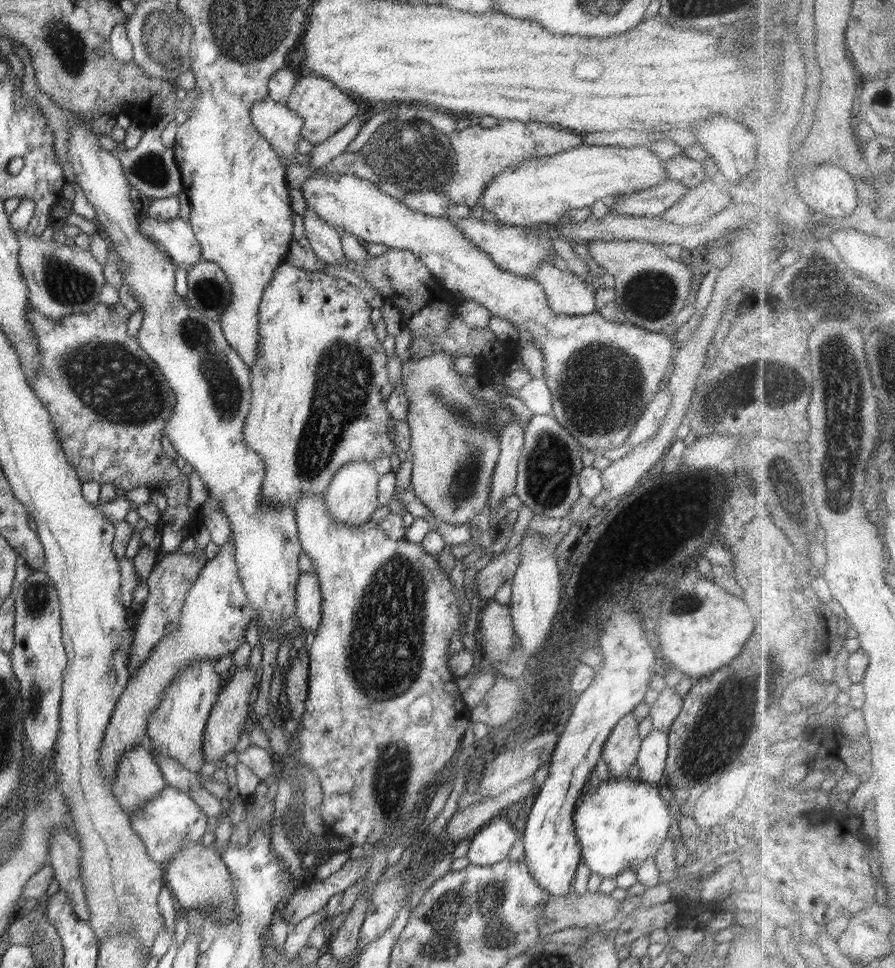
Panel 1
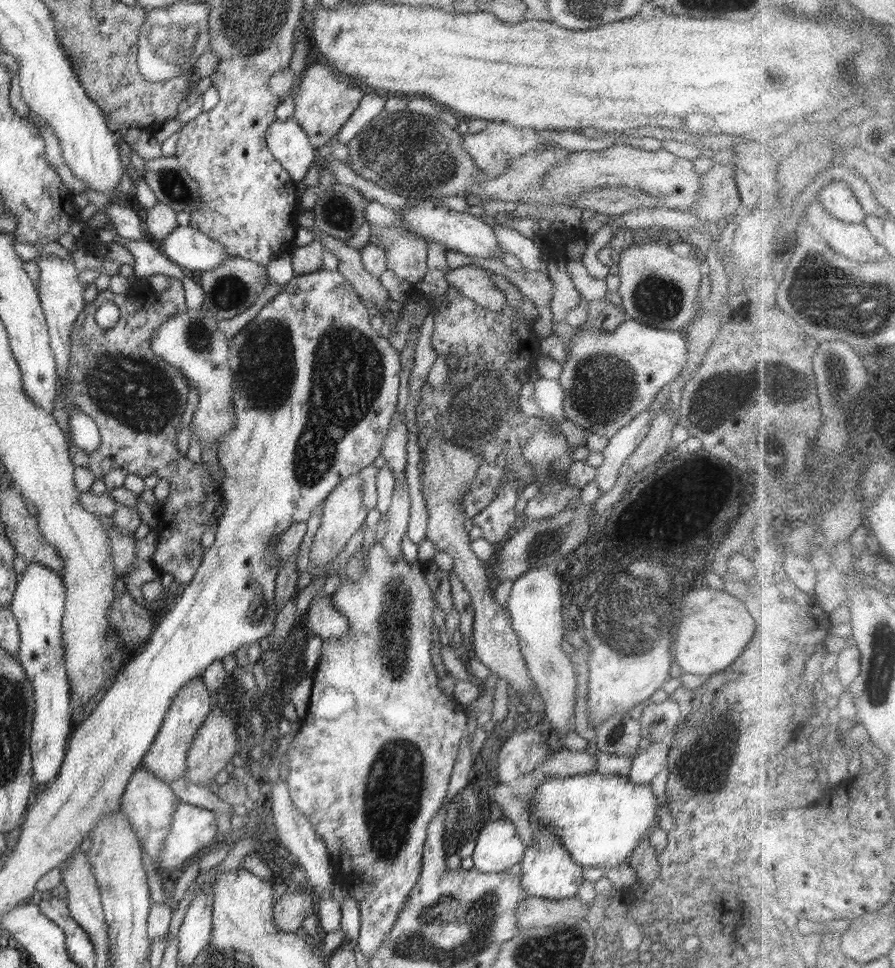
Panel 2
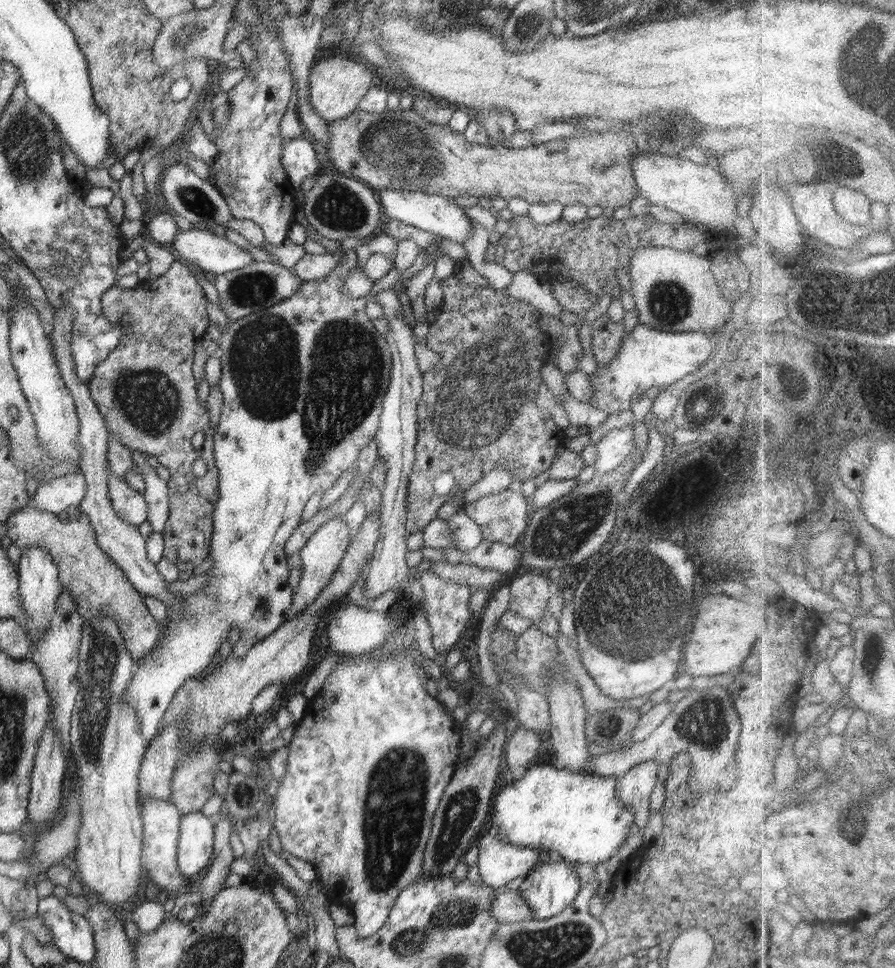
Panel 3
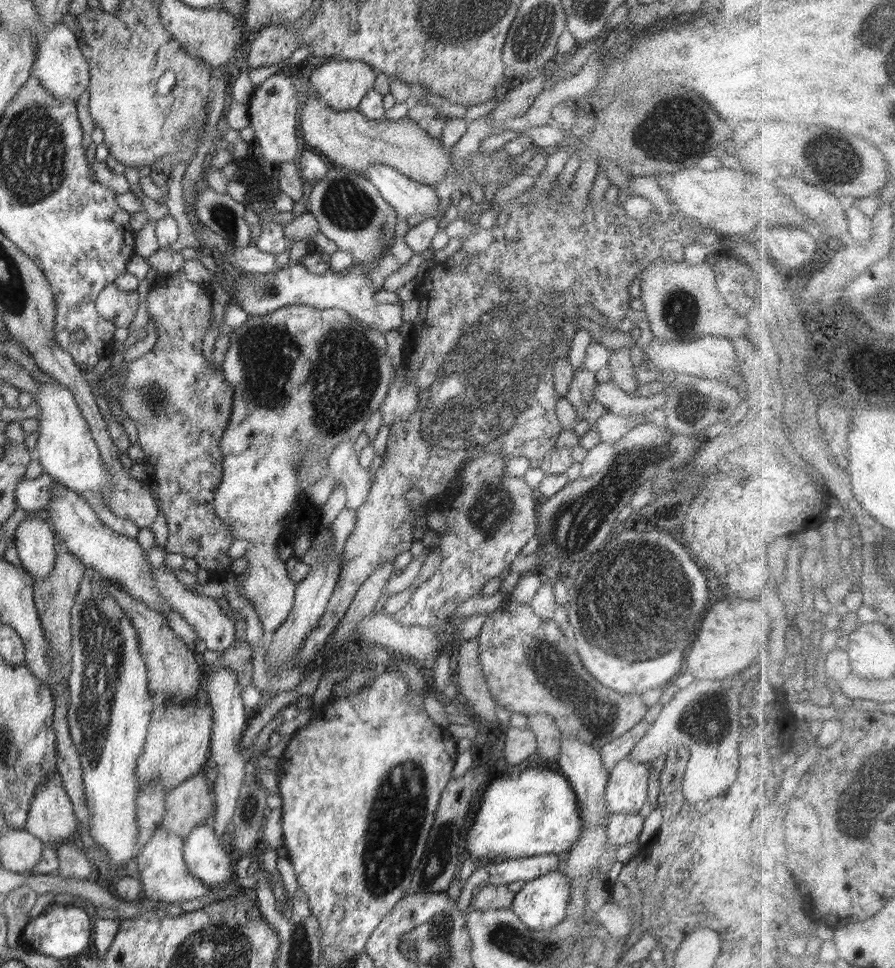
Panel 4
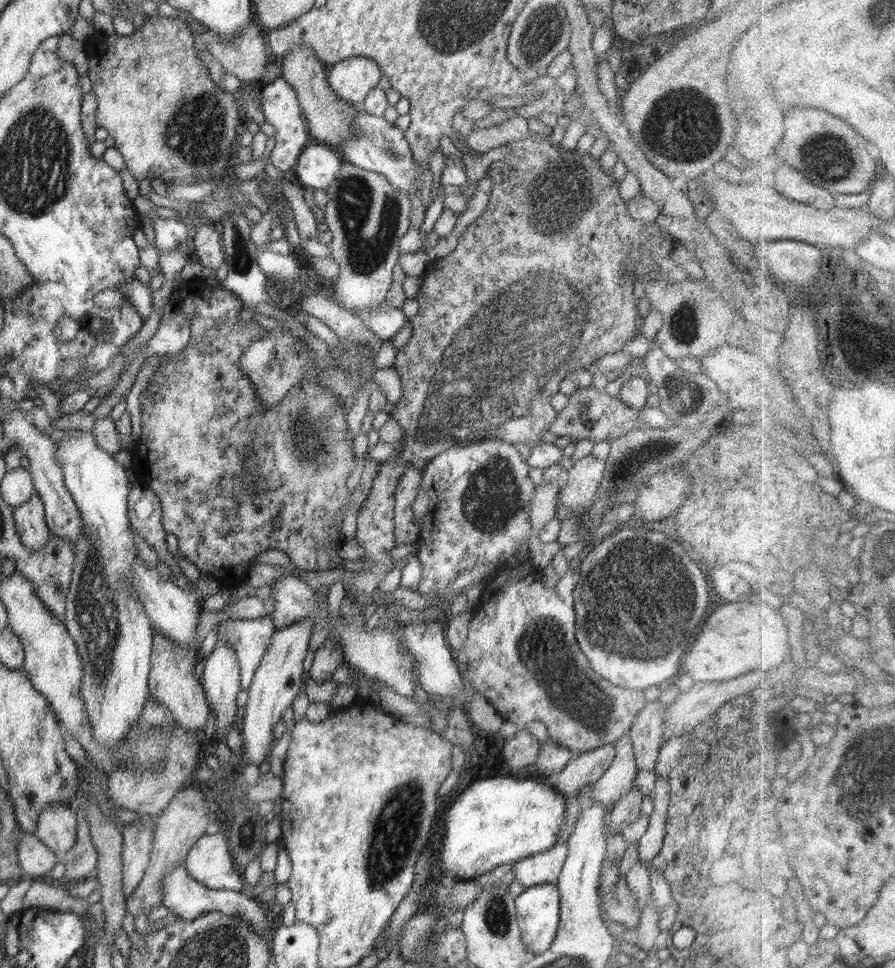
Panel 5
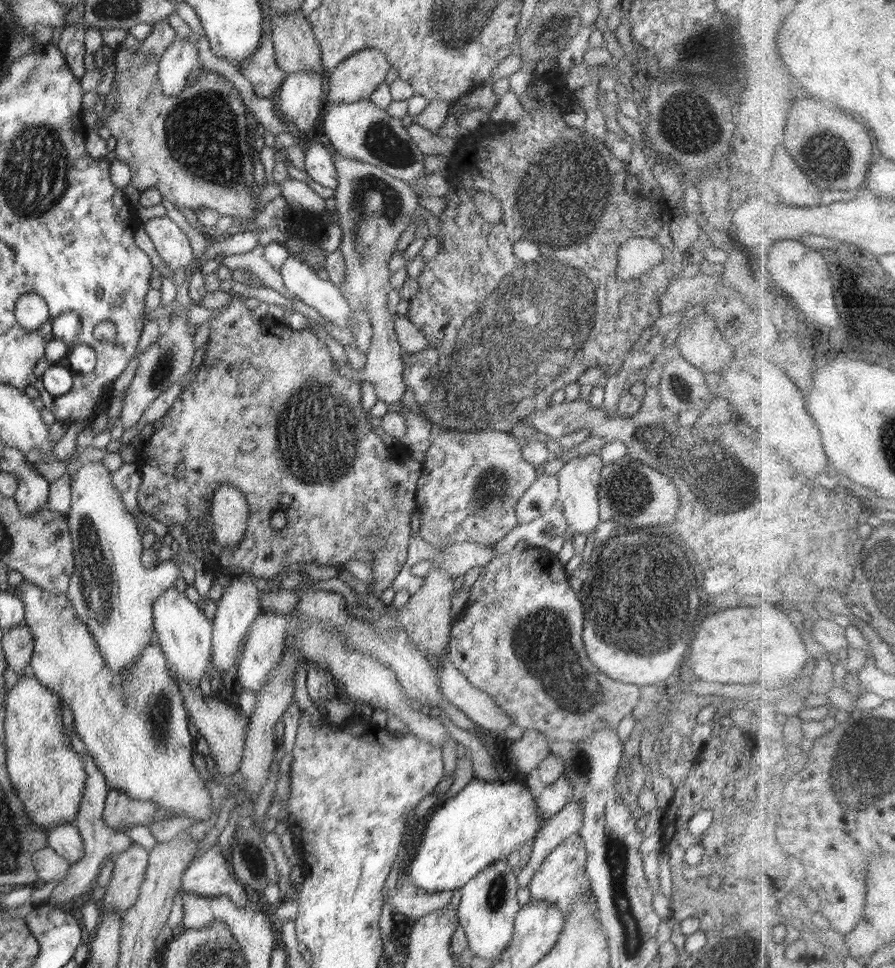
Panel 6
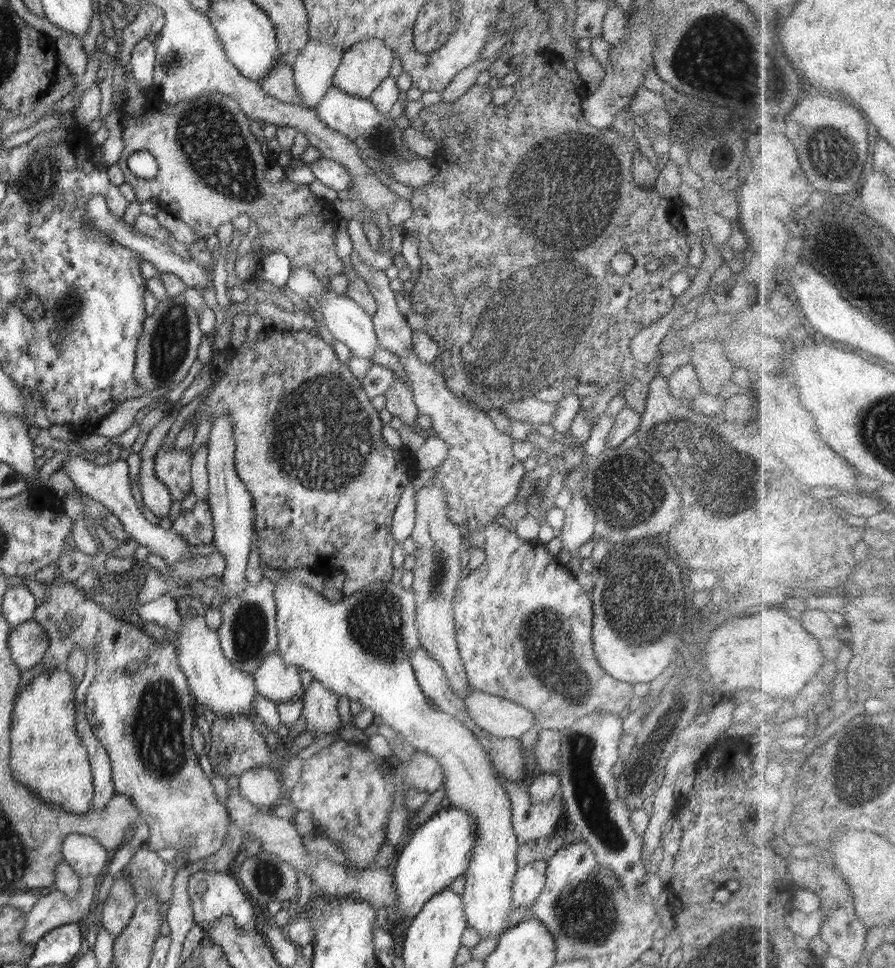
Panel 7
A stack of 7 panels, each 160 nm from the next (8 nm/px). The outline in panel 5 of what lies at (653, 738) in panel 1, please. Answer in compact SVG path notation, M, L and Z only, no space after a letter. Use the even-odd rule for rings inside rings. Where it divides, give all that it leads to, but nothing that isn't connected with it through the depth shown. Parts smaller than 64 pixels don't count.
M628 733L622 738L618 739L615 743L615 759L613 763L604 771L602 778L600 778L594 785L588 785L587 788L583 788L580 797L566 799L566 815L564 815L564 821L562 821L562 827L560 827L559 842L565 842L570 834L574 832L574 826L576 826L577 816L580 816L580 810L582 806L588 806L590 802L602 803L605 808L609 807L609 804L618 803L628 791L632 791L636 785L636 774L638 774L637 764L635 761L635 754L633 753L633 746L629 740Z

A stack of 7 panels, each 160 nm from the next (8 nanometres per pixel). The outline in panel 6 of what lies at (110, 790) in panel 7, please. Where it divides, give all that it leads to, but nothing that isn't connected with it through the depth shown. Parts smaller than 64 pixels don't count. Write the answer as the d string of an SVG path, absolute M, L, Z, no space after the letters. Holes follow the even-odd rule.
M91 754L86 755L84 760L87 780L85 782L84 796L82 796L82 802L80 803L80 810L78 810L78 816L76 816L74 822L74 826L78 829L78 833L80 833L84 842L84 858L80 858L78 862L70 865L68 873L53 888L51 898L47 902L54 908L68 911L72 910L72 907L76 906L78 902L82 904L84 900L87 900L88 892L95 888L98 875L110 855L124 853L130 846L136 844L122 831L112 830L112 828L106 826L102 816L109 789L107 781L104 779L102 771L94 764Z

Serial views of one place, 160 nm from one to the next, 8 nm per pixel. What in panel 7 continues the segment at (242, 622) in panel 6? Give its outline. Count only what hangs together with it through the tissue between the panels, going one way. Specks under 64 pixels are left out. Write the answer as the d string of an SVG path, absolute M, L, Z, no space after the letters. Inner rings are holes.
M221 414L213 421L207 445L207 472L209 473L207 505L213 518L213 542L225 560L225 569L221 576L224 578L224 593L235 596L236 593L240 593L244 589L246 563L248 556L250 556L250 550L252 550L250 546L252 546L252 521L255 510L250 491L235 471L236 443L232 437L229 414Z

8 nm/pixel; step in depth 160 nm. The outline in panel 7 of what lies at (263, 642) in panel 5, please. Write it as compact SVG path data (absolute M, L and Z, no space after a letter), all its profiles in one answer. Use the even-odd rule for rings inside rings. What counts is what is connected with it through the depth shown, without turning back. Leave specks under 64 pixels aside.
M277 651L268 653L253 672L256 692L274 702L303 700L300 668L287 665Z

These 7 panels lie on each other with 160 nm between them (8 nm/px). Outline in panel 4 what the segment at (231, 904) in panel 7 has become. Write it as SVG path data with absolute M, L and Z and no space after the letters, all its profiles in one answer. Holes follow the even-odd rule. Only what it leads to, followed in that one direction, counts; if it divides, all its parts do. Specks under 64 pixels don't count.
M207 825L196 826L183 840L183 858L198 880L211 887L225 886L232 876L234 852Z

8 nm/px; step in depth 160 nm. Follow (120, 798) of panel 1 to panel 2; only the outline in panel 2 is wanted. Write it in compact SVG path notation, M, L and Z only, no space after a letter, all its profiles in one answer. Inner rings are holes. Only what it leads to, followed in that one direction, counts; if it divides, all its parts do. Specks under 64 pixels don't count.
M138 767L128 782L124 794L121 797L122 813L128 817L134 833L142 842L146 854L152 860L152 864L160 869L160 852L166 839L166 834L170 832L172 826L172 816L178 806L179 799L171 790L170 784L162 782L160 778L154 778L146 767Z

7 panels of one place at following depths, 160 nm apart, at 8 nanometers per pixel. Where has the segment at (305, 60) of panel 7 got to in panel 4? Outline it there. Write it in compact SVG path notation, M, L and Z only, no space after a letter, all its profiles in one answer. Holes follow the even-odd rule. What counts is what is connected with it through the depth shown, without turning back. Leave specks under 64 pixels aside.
M275 75L254 87L248 102L249 124L254 130L255 144L261 147L261 157L266 162L292 161L303 149L303 141L298 134L299 100L297 88L291 75Z

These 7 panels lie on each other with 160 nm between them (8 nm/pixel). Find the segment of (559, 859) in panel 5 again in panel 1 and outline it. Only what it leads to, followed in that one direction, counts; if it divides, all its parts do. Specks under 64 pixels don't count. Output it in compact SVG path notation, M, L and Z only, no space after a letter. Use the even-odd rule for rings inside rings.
M494 818L470 838L468 861L471 865L488 867L509 859L509 852L517 842L516 836L512 822L506 818Z

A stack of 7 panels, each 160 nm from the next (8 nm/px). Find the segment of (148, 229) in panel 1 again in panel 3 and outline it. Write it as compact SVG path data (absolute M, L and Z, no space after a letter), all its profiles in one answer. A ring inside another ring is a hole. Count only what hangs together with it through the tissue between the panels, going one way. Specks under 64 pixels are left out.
M202 227L180 230L170 248L182 262L194 262L200 270L217 275L240 270L255 261L246 249Z

